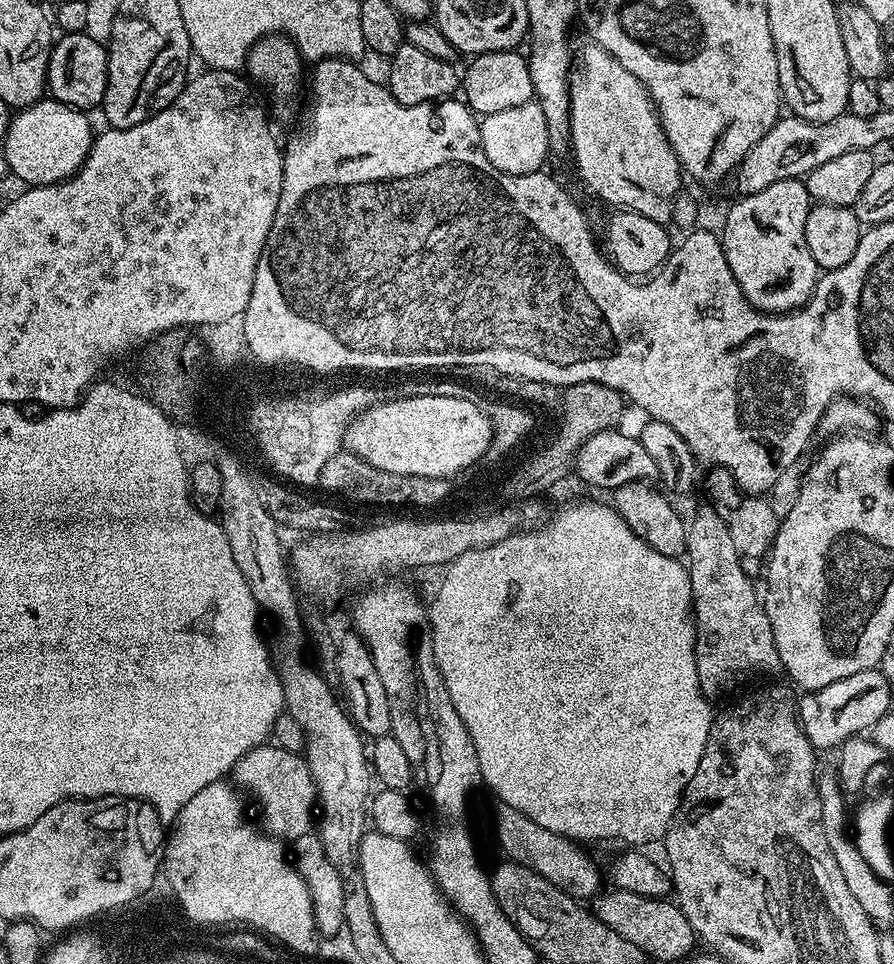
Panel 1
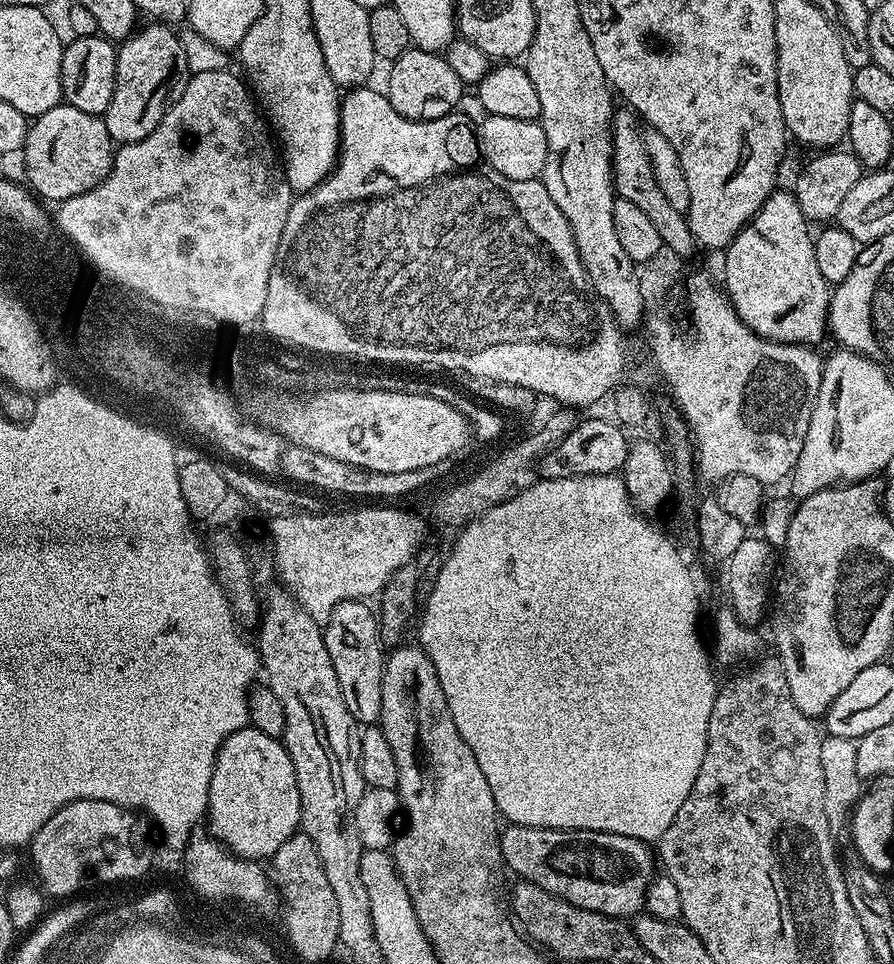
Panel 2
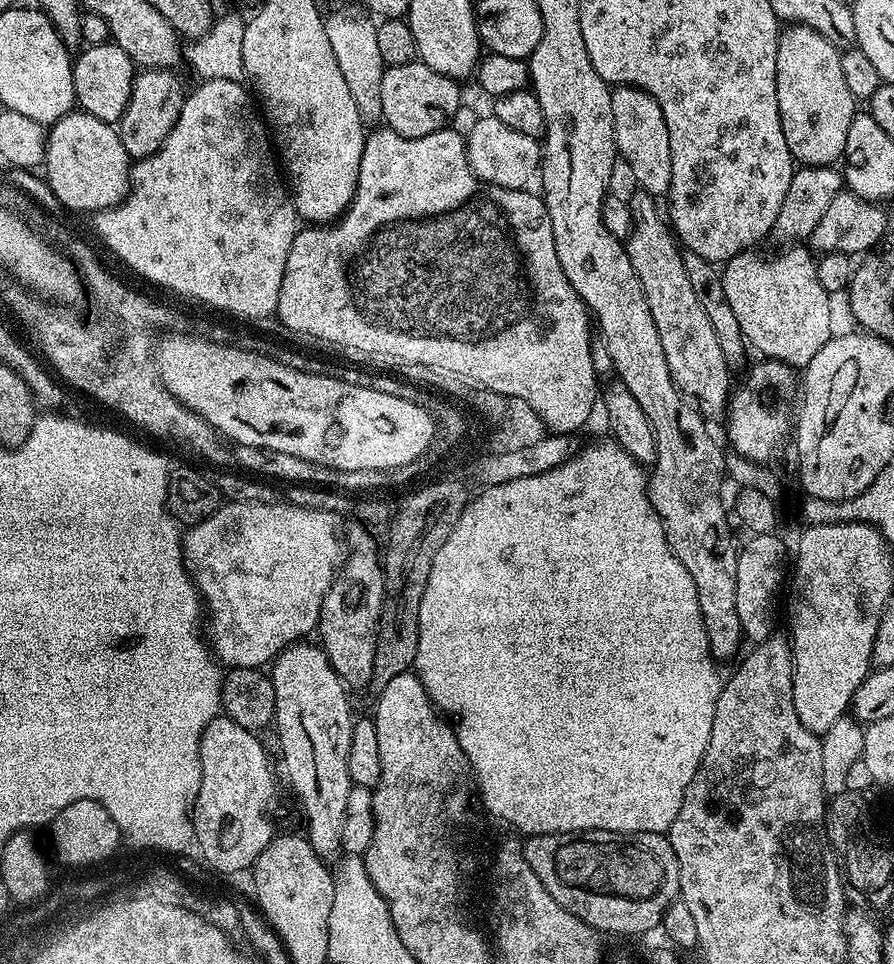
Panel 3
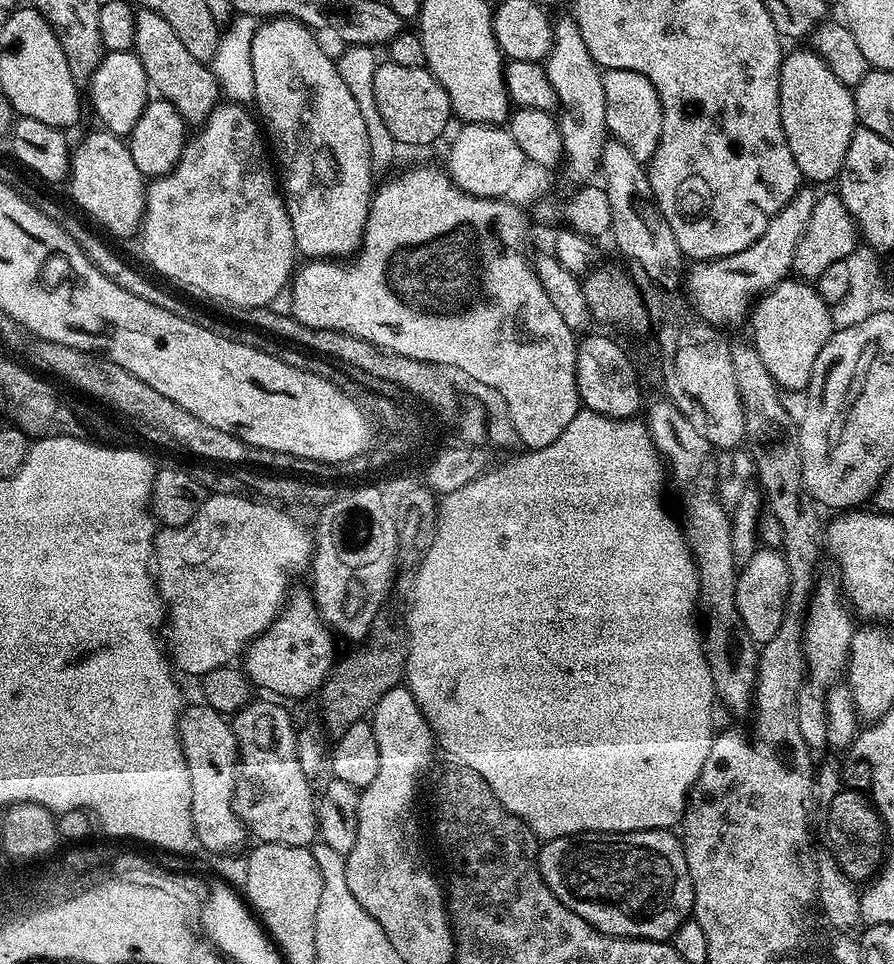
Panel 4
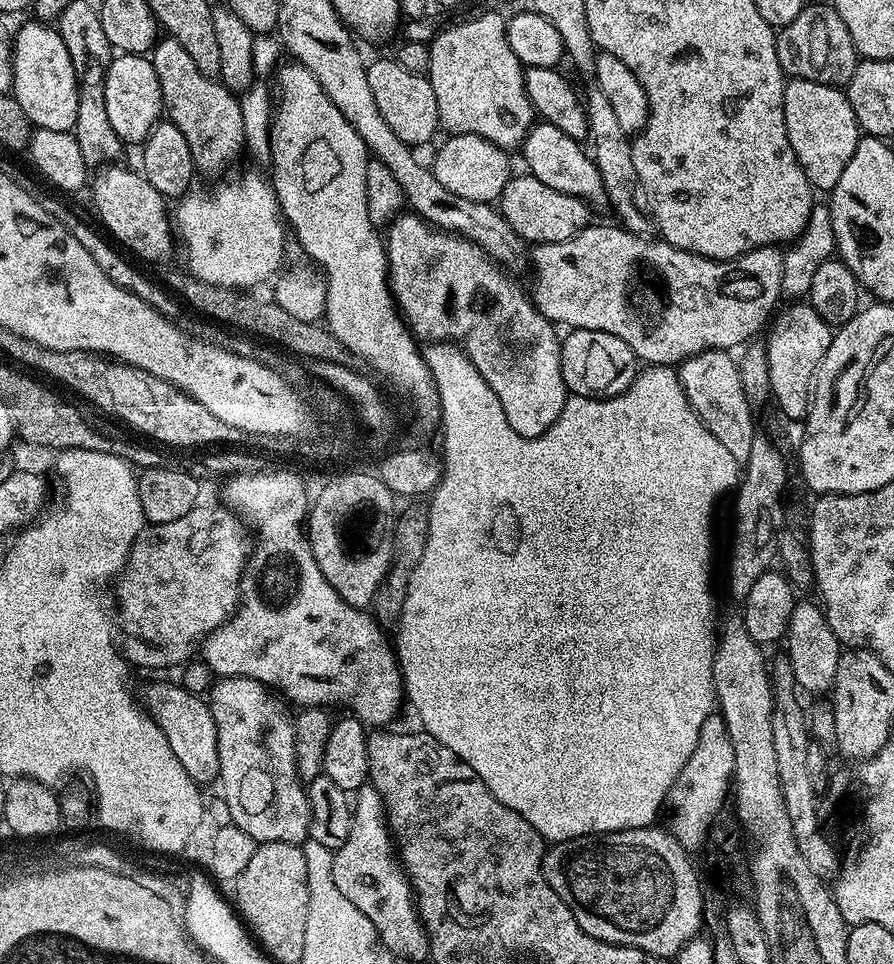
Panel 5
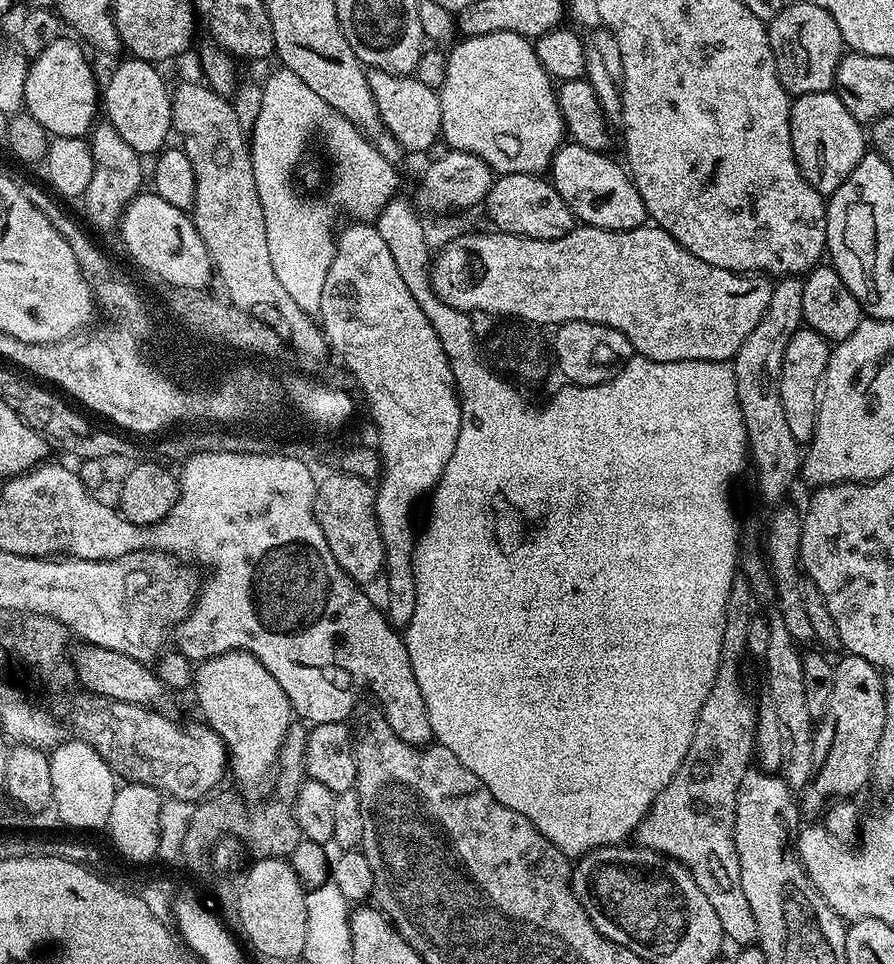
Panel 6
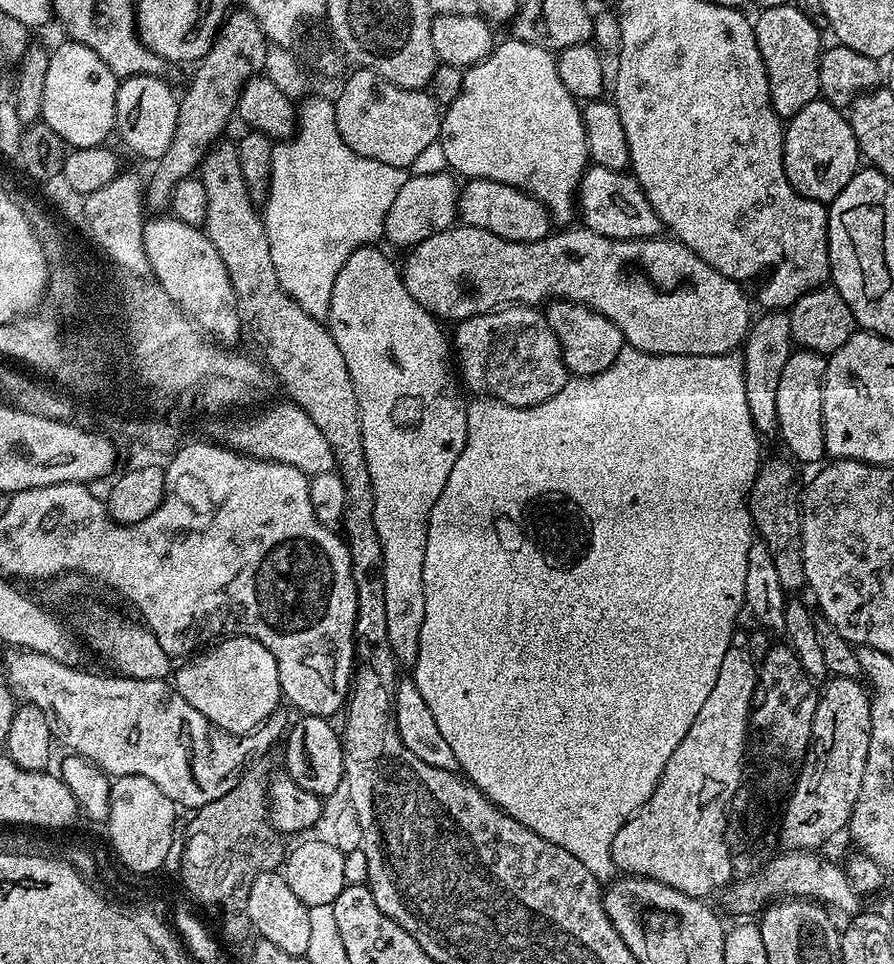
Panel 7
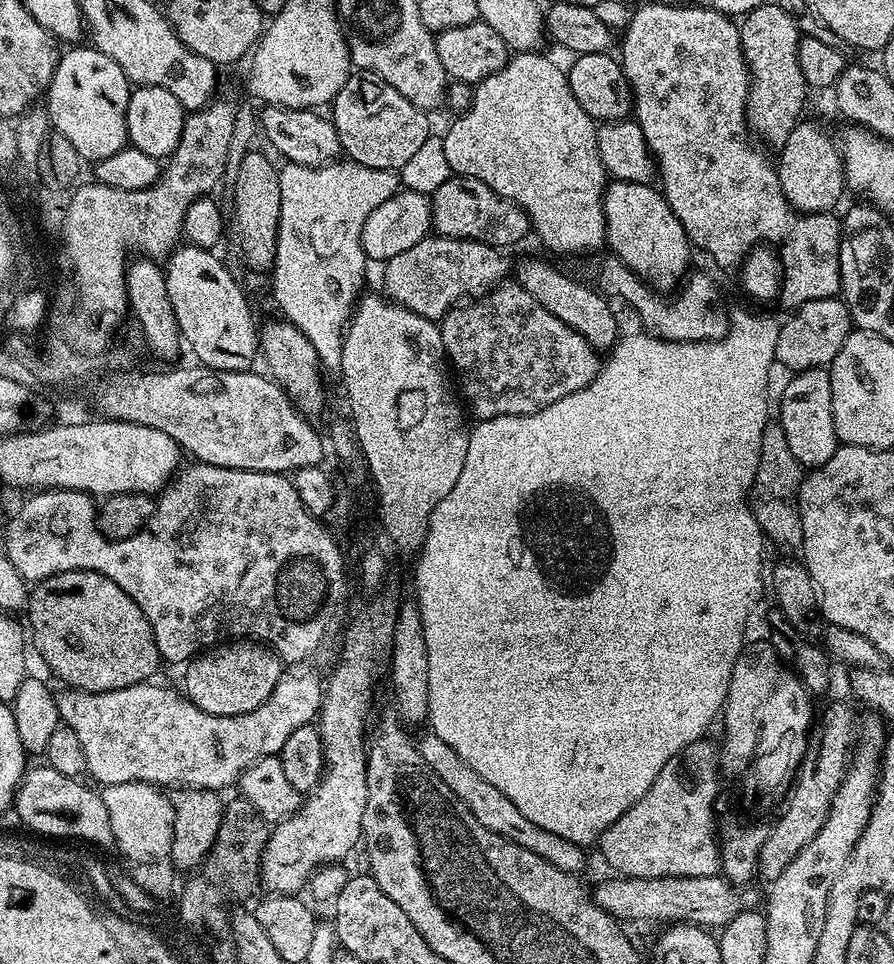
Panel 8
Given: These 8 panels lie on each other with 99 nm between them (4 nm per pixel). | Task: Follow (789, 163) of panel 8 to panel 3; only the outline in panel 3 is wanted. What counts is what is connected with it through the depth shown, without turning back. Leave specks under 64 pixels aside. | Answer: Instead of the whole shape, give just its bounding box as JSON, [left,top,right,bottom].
[776,24,858,166]

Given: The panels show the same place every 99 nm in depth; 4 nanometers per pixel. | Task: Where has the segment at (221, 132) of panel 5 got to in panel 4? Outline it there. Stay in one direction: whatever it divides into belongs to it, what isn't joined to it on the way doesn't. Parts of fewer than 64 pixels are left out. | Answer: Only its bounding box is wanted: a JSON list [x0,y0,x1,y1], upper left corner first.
[132,8,222,126]

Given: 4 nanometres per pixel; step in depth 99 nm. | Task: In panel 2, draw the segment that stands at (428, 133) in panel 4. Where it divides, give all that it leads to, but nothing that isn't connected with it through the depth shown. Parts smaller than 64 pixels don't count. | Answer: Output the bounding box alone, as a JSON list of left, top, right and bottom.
[386,46,466,120]

